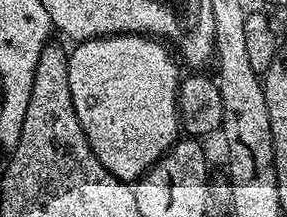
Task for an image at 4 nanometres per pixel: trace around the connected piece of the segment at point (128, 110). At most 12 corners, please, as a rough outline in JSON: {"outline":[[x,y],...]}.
{"outline":[[140,34],[66,59],[92,152],[123,182],[174,145],[179,63]]}

